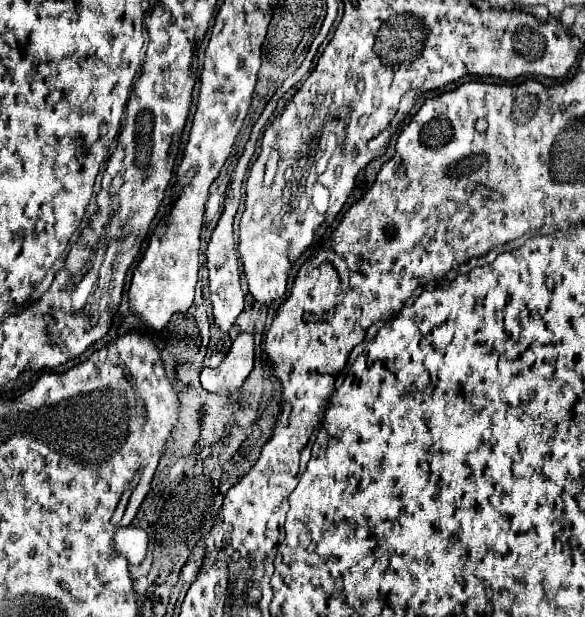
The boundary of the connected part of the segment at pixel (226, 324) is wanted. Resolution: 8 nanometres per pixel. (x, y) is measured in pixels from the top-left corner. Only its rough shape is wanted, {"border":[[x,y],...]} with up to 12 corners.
{"border":[[253,128],[207,250],[215,324],[229,330],[243,312],[233,238],[241,182],[261,130]]}

